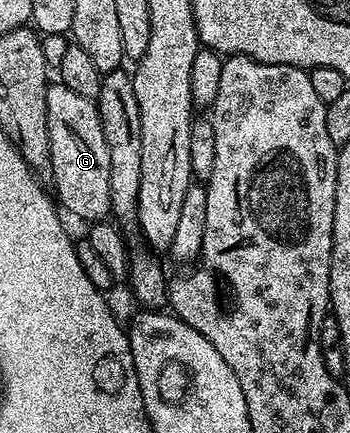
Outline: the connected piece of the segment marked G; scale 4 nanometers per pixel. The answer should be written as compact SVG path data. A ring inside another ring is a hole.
M55 81L47 88L45 109L49 149L52 151L53 191L56 191L58 206L68 216L76 215L90 221L106 220L111 215L109 145L105 145L98 106L92 100L73 93L73 89L64 83Z

